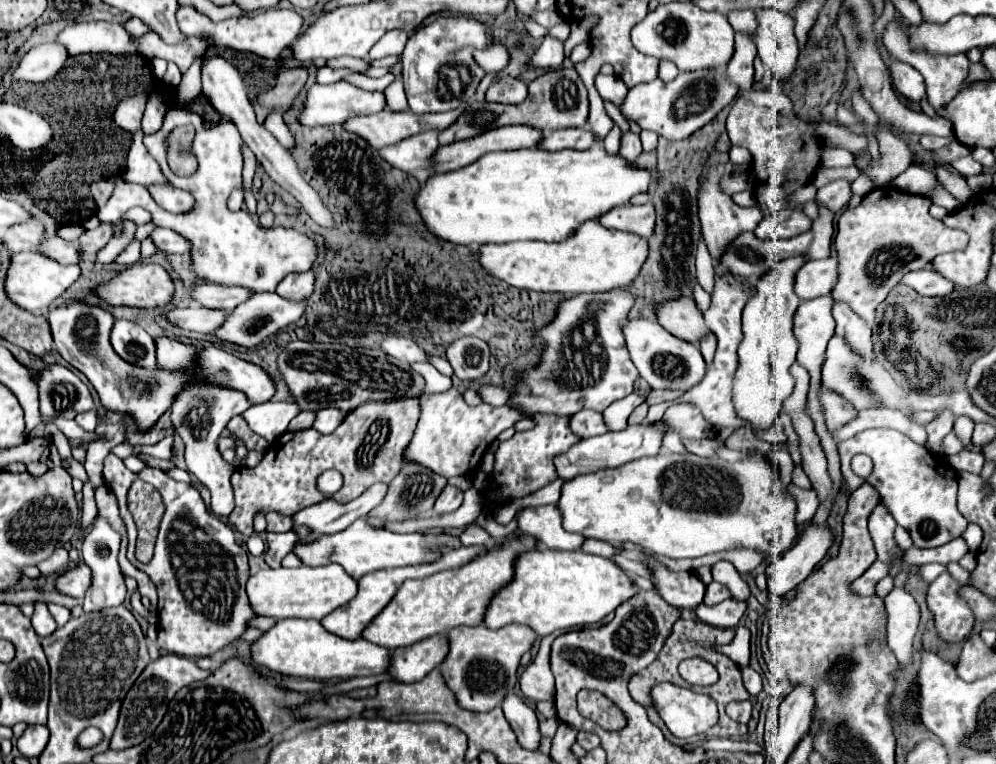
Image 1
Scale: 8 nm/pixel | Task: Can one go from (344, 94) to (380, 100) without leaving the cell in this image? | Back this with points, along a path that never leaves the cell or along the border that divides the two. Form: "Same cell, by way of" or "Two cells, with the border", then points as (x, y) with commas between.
Same cell, by way of (362, 98)

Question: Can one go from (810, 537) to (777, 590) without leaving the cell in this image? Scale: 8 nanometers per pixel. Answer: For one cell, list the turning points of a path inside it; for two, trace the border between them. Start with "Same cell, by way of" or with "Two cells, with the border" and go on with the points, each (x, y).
Same cell, by way of (793, 564)

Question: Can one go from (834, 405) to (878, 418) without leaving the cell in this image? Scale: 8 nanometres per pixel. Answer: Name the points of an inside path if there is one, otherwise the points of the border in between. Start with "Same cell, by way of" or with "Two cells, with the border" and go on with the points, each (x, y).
Two cells, with the border (832, 434), (839, 431), (841, 428), (844, 428), (844, 425), (851, 424), (851, 422), (855, 420), (855, 418), (857, 417), (857, 411)

